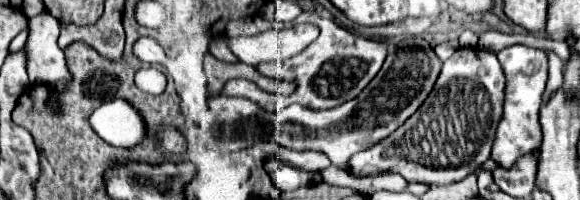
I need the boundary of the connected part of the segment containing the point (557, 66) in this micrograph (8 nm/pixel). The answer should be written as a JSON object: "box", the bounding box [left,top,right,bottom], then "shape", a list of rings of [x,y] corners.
{"box":[543,50,563,100],"shape":[[[545,50],[545,54],[549,56],[549,80],[547,80],[547,90],[543,94],[543,100],[547,100],[563,84],[563,62],[561,62],[561,58],[553,50]]]}

